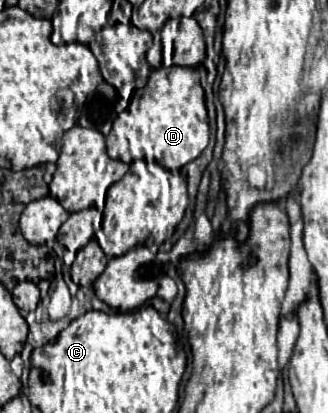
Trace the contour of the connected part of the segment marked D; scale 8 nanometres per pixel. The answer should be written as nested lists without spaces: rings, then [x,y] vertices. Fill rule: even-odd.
[[[177,65],[157,68],[151,76],[149,74],[147,86],[145,84],[145,88],[139,89],[143,90],[133,90],[131,96],[119,94],[121,100],[115,107],[118,115],[106,136],[107,154],[126,164],[137,159],[154,159],[159,164],[147,162],[151,174],[157,174],[157,168],[167,168],[171,172],[181,170],[185,164],[195,160],[209,142],[205,94],[195,68]]]

